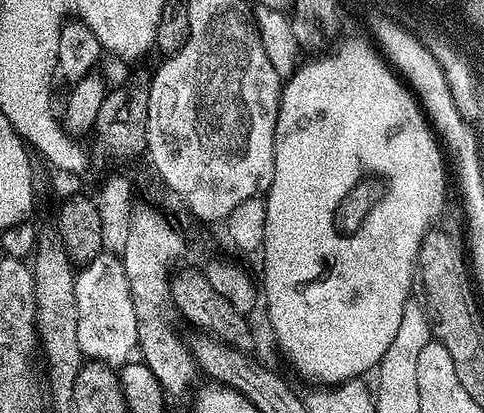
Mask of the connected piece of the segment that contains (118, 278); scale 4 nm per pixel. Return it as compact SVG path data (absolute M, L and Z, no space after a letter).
M104 250L92 258L92 262L81 265L74 277L74 293L78 311L76 338L83 357L104 362L115 370L121 369L138 347L136 311L121 259L110 250Z

